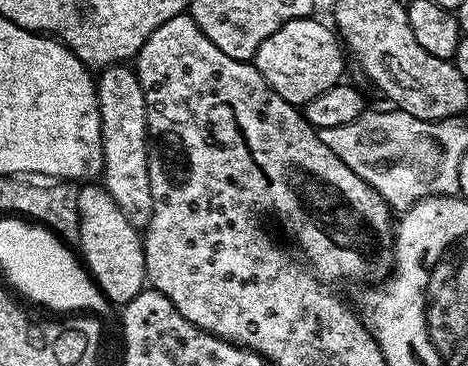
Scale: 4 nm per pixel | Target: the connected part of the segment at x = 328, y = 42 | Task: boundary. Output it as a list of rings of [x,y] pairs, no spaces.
[[[317,18],[287,22],[279,26],[253,56],[252,63],[256,64],[259,74],[263,74],[267,86],[289,104],[304,106],[331,90],[331,86],[342,83],[346,53],[338,33],[326,24],[320,24]]]

